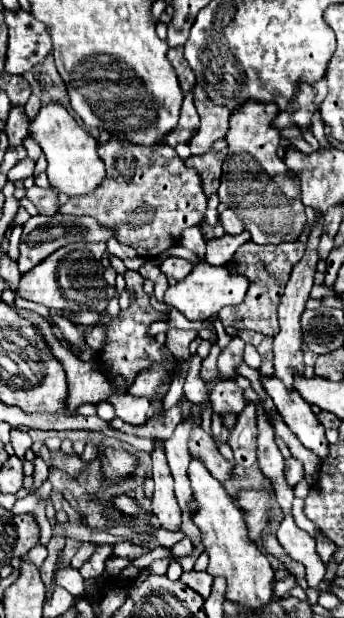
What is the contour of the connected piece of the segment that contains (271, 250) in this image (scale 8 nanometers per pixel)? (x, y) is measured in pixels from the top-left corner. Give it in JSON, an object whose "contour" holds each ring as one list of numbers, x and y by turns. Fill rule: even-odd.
{"contour":[[251,240,245,242,235,252,235,256,231,258,227,266,229,266,229,272,241,274,247,280,251,280,249,290,247,290,245,300,237,308,225,308,219,314,223,326,245,328,245,330,253,330,265,336,275,336,277,334,277,304,279,304,281,292,289,280,293,266,301,260,303,252,305,252,305,244,301,242,283,242,277,246,273,244,259,246,259,244,253,244]]}

